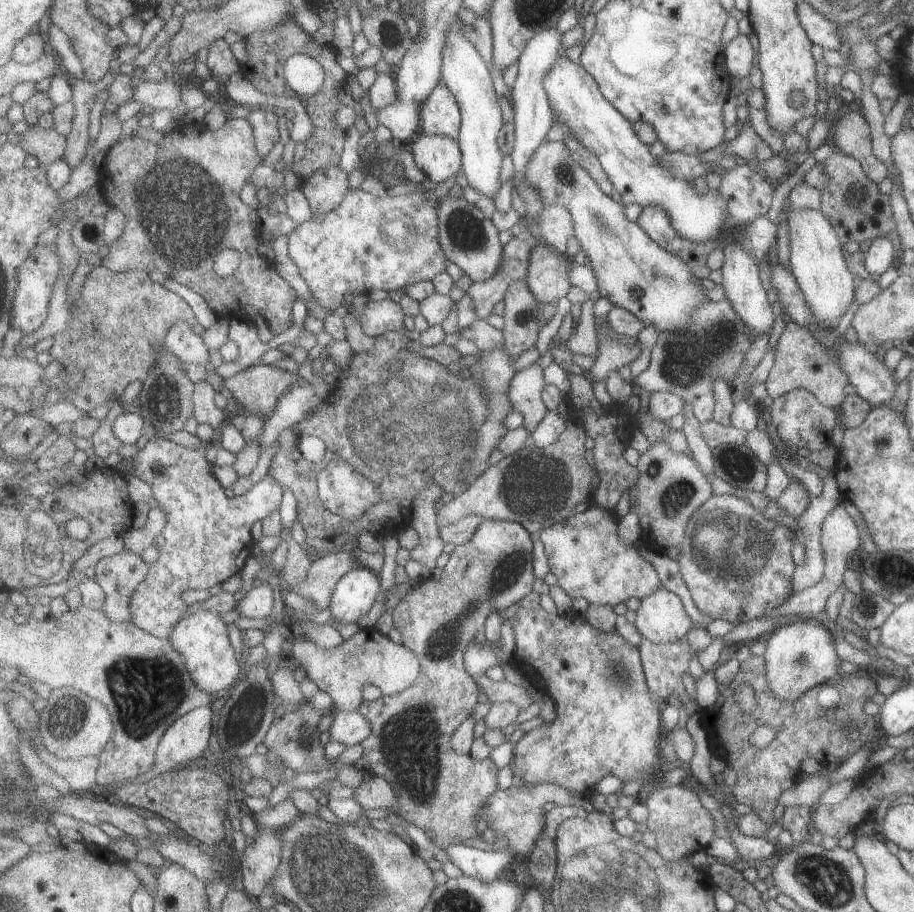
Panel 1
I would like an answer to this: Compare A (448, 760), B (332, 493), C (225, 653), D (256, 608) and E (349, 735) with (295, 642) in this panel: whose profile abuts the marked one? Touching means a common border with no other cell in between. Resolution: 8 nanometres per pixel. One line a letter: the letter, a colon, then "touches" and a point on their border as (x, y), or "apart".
A: touches (416, 678)
B: apart
C: apart
D: apart
E: touches (348, 710)

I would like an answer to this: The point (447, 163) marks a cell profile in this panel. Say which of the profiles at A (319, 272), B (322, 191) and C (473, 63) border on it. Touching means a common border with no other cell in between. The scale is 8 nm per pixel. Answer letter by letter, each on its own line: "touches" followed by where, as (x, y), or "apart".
A: touches (447, 179)
B: apart
C: touches (462, 153)

